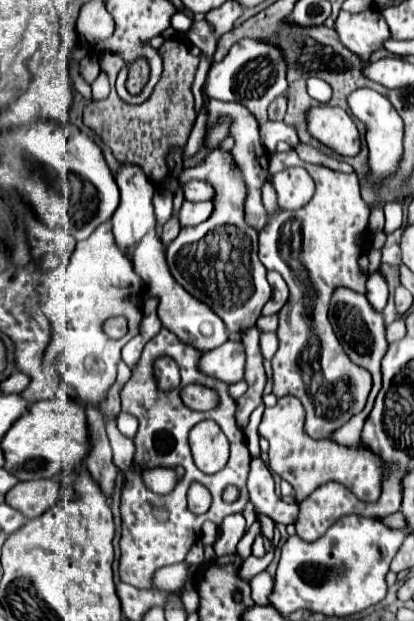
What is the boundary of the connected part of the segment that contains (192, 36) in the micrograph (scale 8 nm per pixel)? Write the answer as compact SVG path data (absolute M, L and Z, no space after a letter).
M195 20L195 22L191 24L191 28L185 32L185 38L187 38L191 44L199 46L205 56L209 56L209 58L213 56L213 50L215 50L215 46L217 46L217 40L215 40L213 30L209 30L209 24L207 24L205 20Z

